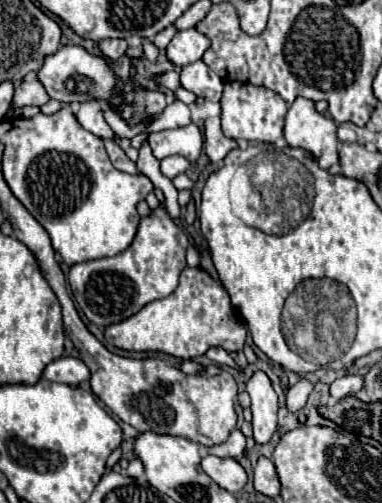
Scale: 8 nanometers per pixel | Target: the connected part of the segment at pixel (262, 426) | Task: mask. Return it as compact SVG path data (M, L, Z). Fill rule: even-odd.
M256 371L246 383L246 391L252 399L252 429L254 441L264 445L272 439L278 427L278 395L266 373Z

